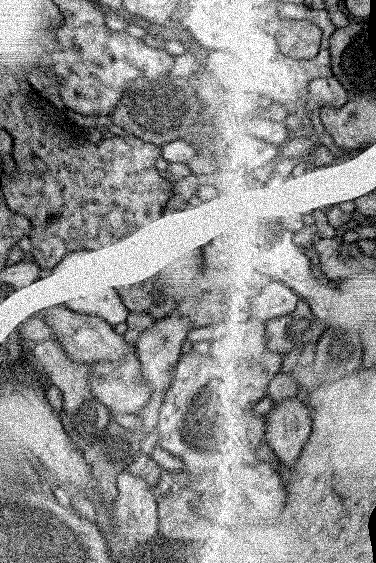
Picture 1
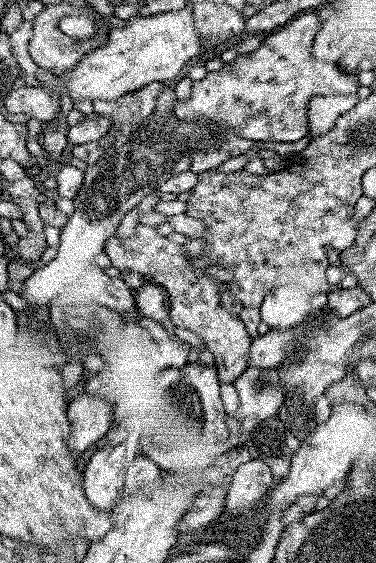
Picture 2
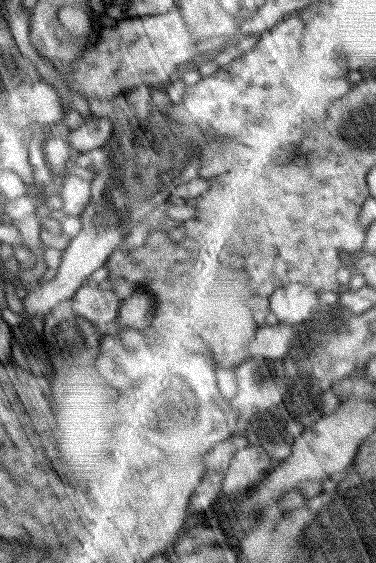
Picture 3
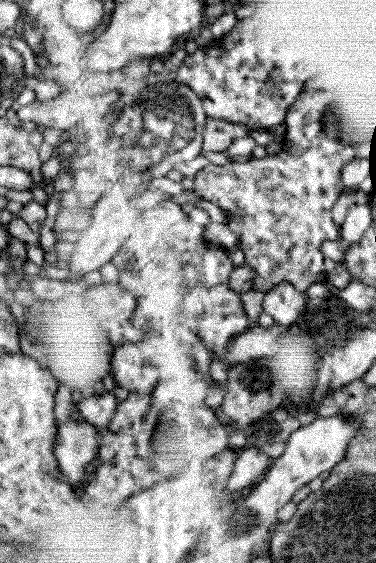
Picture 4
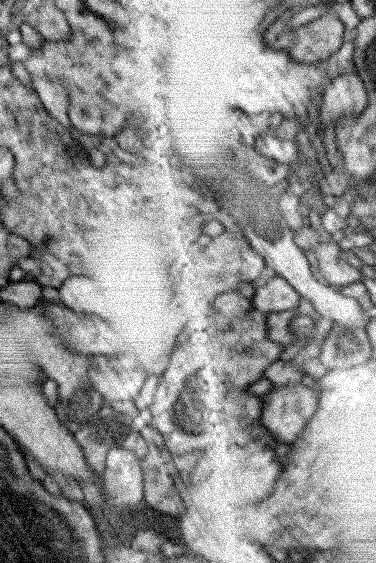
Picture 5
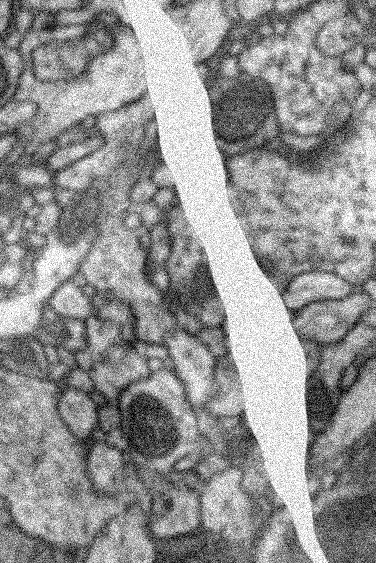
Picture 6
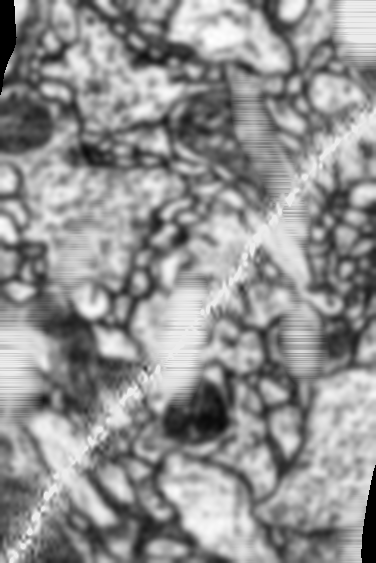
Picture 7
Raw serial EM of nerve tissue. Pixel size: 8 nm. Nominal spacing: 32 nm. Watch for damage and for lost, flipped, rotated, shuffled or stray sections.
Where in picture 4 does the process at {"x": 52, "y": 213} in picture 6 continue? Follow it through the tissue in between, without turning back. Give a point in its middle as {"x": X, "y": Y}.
{"x": 88, "y": 183}

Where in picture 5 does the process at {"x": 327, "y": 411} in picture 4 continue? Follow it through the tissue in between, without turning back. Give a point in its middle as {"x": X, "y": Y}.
{"x": 49, "y": 390}

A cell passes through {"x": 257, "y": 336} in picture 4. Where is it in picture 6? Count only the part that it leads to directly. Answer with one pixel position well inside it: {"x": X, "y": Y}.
{"x": 330, "y": 320}

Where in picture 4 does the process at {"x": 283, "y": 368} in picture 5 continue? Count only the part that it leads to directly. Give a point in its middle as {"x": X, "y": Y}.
{"x": 96, "y": 411}

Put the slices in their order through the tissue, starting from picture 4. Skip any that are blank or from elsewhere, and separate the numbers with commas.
4, 7, 3, 2, 5, 1, 6

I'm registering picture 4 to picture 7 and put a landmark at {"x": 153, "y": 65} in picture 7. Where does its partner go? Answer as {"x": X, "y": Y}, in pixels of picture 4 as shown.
{"x": 206, "y": 50}

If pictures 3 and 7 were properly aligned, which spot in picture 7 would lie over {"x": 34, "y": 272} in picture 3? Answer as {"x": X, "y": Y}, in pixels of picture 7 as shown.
{"x": 337, "y": 280}

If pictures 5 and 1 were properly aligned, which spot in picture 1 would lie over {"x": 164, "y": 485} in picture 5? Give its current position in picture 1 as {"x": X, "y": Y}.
{"x": 183, "y": 511}

